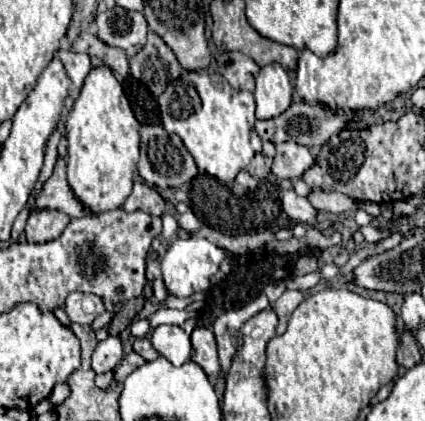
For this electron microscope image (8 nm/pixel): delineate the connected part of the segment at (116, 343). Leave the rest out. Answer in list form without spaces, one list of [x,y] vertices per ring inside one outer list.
[[[107,336],[103,342],[97,342],[97,348],[93,350],[93,370],[97,374],[103,374],[107,370],[113,370],[117,362],[123,358],[123,344],[119,336]]]

